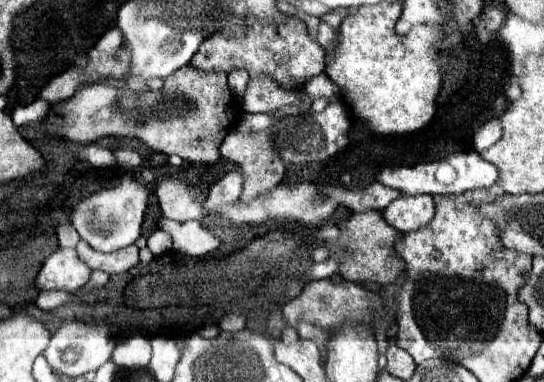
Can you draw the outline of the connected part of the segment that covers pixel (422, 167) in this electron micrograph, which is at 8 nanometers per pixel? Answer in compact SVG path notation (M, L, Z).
M452 152L442 160L436 162L424 162L412 168L386 168L382 170L376 180L384 186L396 188L406 196L418 196L418 194L462 194L466 190L474 188L490 188L498 180L498 170L480 158L478 152Z

